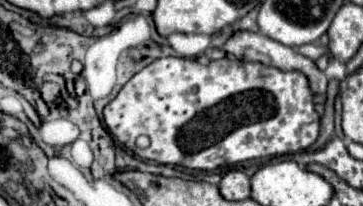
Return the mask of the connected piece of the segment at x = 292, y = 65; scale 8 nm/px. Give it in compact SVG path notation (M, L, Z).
M236 31L226 39L226 43L220 49L242 61L258 61L264 65L278 67L280 71L300 71L302 75L306 75L310 83L310 91L314 95L326 93L328 79L312 59L296 53L292 47L272 41L262 33Z

